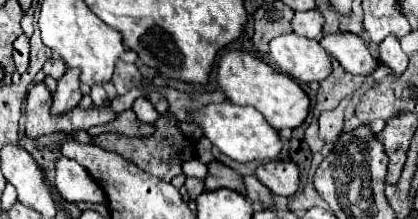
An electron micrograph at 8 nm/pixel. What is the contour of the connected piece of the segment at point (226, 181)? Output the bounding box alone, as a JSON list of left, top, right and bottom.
[205,161,245,195]

